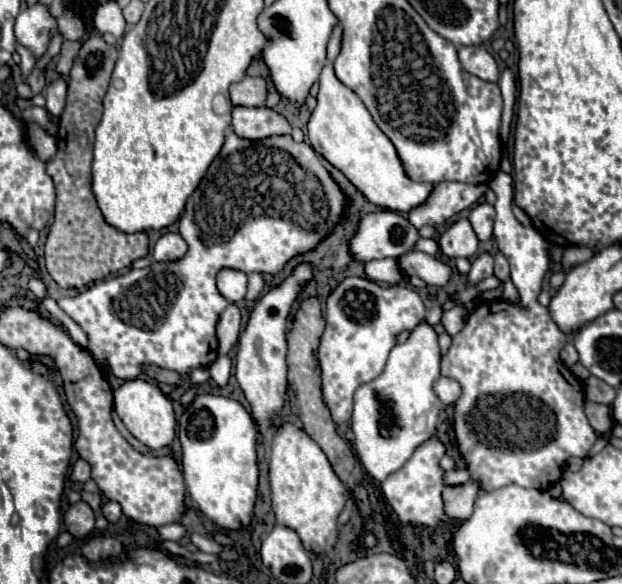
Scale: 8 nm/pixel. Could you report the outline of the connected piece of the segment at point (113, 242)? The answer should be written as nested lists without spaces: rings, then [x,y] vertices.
[[[91,33],[69,73],[67,105],[59,119],[57,153],[47,163],[47,173],[55,181],[57,209],[55,221],[45,243],[45,261],[49,275],[63,289],[83,289],[89,283],[101,281],[115,271],[129,267],[135,259],[147,257],[149,237],[145,231],[121,233],[103,219],[91,191],[91,149],[95,141],[95,127],[101,121],[103,97],[109,87],[111,71],[117,59],[117,49],[107,45],[101,35]]]

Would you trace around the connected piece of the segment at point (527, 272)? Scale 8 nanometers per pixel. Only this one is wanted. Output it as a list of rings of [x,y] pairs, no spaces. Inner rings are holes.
[[[499,171],[495,175],[495,179],[489,183],[489,187],[493,189],[493,193],[497,195],[497,201],[495,201],[495,209],[497,209],[497,215],[495,215],[495,229],[493,229],[493,235],[495,235],[495,241],[497,241],[497,247],[499,251],[507,257],[509,265],[511,265],[511,281],[519,293],[519,301],[517,303],[511,303],[511,301],[503,301],[503,299],[497,299],[497,301],[481,301],[467,317],[467,323],[465,327],[457,333],[457,337],[453,337],[453,343],[449,347],[449,351],[445,353],[443,361],[441,361],[441,375],[443,377],[449,377],[449,379],[455,379],[459,385],[461,385],[461,395],[459,399],[455,401],[453,409],[453,429],[455,429],[455,439],[457,439],[457,449],[461,453],[461,457],[465,459],[467,463],[467,469],[471,473],[471,481],[477,481],[479,483],[479,489],[481,491],[495,491],[495,489],[501,489],[505,485],[519,485],[519,487],[533,487],[533,489],[539,489],[539,491],[547,491],[551,485],[555,485],[559,481],[557,477],[557,469],[561,471],[565,461],[569,457],[585,457],[587,451],[591,449],[591,445],[597,441],[597,435],[593,431],[593,427],[589,425],[587,417],[585,417],[585,411],[583,411],[583,405],[585,405],[585,397],[583,397],[583,385],[577,377],[573,377],[573,373],[563,365],[559,353],[563,349],[563,345],[567,343],[567,337],[559,331],[559,327],[553,323],[553,319],[549,317],[549,311],[547,307],[543,307],[537,297],[539,297],[539,291],[541,291],[541,285],[543,285],[543,277],[549,269],[549,253],[547,253],[547,241],[535,231],[535,229],[529,229],[529,227],[523,227],[511,213],[511,205],[513,205],[513,179],[511,175]],[[507,395],[523,395],[523,399],[533,399],[533,401],[501,401],[505,399]]]

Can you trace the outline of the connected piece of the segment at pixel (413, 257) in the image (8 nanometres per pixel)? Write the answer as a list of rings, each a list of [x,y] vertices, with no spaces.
[[[415,249],[399,255],[397,261],[399,261],[399,267],[403,269],[405,277],[417,275],[417,277],[421,277],[425,283],[429,283],[429,285],[441,287],[441,285],[445,285],[445,283],[451,279],[451,275],[453,275],[453,271],[451,271],[449,265],[441,263],[439,259],[435,259],[435,257],[427,255],[427,253],[415,251]]]

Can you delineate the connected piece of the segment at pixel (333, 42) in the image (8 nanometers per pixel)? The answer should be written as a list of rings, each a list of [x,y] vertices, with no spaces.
[[[337,25],[337,27],[333,29],[333,35],[331,35],[329,45],[327,45],[327,61],[329,61],[329,63],[335,61],[339,49],[341,49],[341,27]]]

